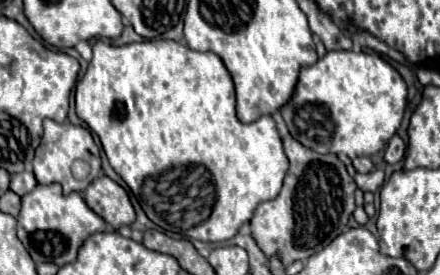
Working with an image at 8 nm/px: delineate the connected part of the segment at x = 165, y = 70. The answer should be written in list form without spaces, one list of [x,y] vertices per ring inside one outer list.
[[[162,38],[118,47],[98,40],[89,69],[75,87],[79,119],[97,133],[111,167],[129,185],[145,215],[165,231],[199,241],[231,239],[259,203],[279,195],[289,167],[273,119],[265,115],[245,125],[237,119],[235,103],[231,75],[215,53],[199,53]]]

